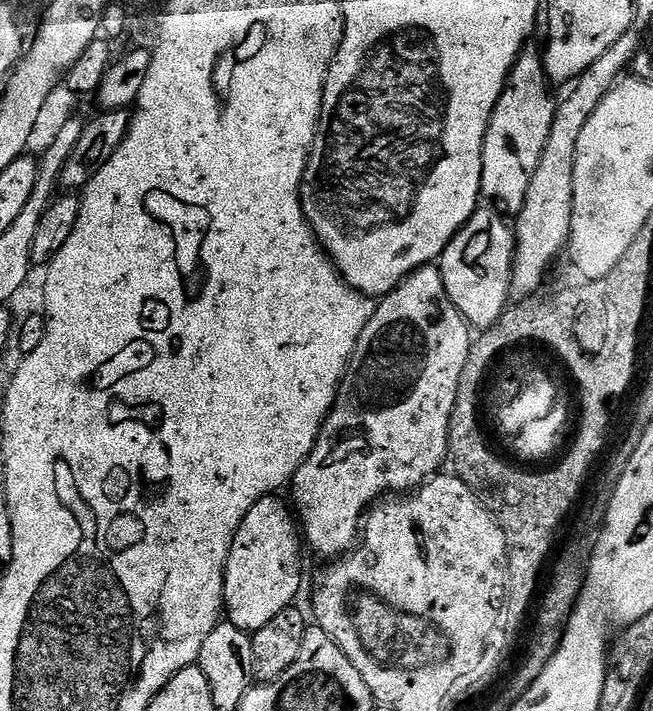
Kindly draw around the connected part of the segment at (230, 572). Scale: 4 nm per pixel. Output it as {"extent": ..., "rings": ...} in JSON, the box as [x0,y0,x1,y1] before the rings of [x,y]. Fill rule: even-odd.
{"extent":[224,494,302,633],"rings":[[[273,494],[262,497],[254,507],[250,510],[250,514],[246,514],[246,518],[242,518],[242,526],[238,526],[238,530],[234,534],[234,542],[230,546],[230,554],[228,561],[224,567],[224,612],[226,613],[227,623],[238,626],[246,633],[254,633],[262,630],[262,626],[266,626],[266,622],[273,620],[278,614],[282,614],[282,610],[293,607],[297,603],[296,595],[300,592],[300,544],[302,548],[302,536],[298,531],[298,520],[294,515],[293,509],[280,501],[279,495]]]}

